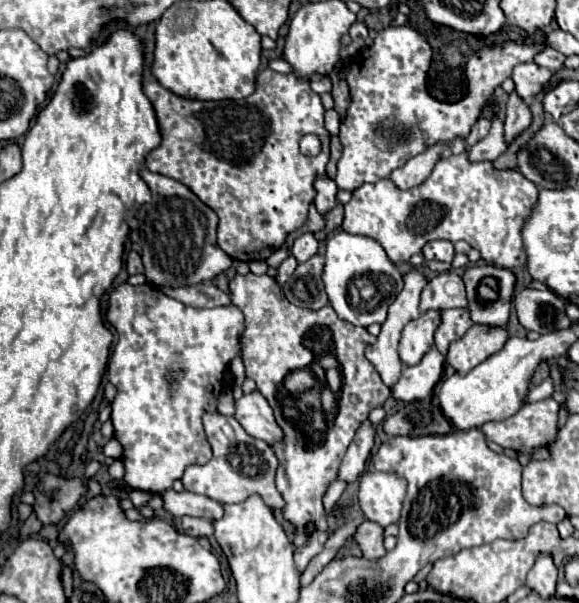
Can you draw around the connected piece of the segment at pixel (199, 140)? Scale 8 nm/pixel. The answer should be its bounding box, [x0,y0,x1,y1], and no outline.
[143,68,329,262]

